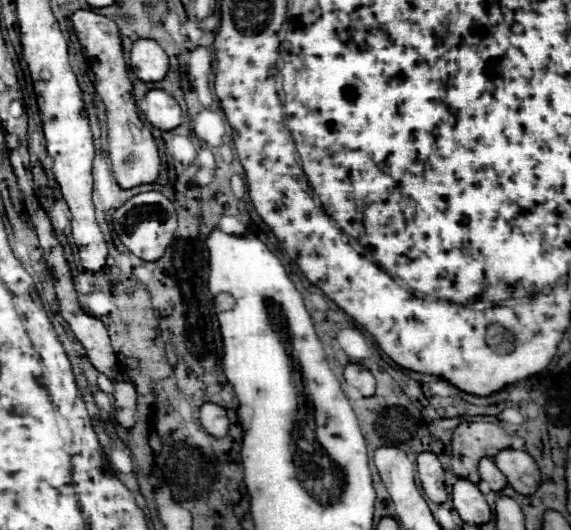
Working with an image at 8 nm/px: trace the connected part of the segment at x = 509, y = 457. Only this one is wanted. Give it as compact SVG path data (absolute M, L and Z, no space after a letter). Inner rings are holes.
M500 450L494 456L496 466L500 472L506 476L508 484L518 492L518 494L534 494L538 484L540 484L540 472L534 462L534 458L524 452L524 450Z

